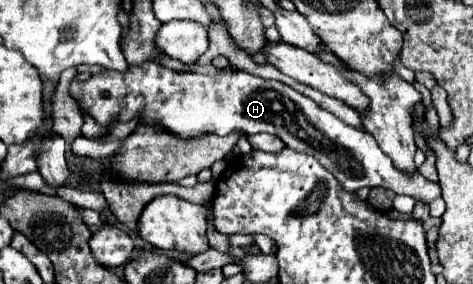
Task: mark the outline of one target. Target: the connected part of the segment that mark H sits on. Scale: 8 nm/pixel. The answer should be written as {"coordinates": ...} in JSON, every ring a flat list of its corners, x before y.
{"coordinates":[[146,61,142,65,130,65,126,73,104,69,84,83,74,79,68,91,70,97,74,97,84,109,84,113,96,119,100,125,108,125,110,121,130,121,134,115,138,115,146,125,156,123,182,139,228,133,272,133,280,137,286,147,316,157,340,181,344,191,384,187,424,203,440,197,440,187,424,179,420,173,410,175,398,171,370,133,346,125,336,115,322,109,312,99,290,89,288,85,280,81,266,81,246,71,218,73,216,77,210,77,198,73,176,73]]}

